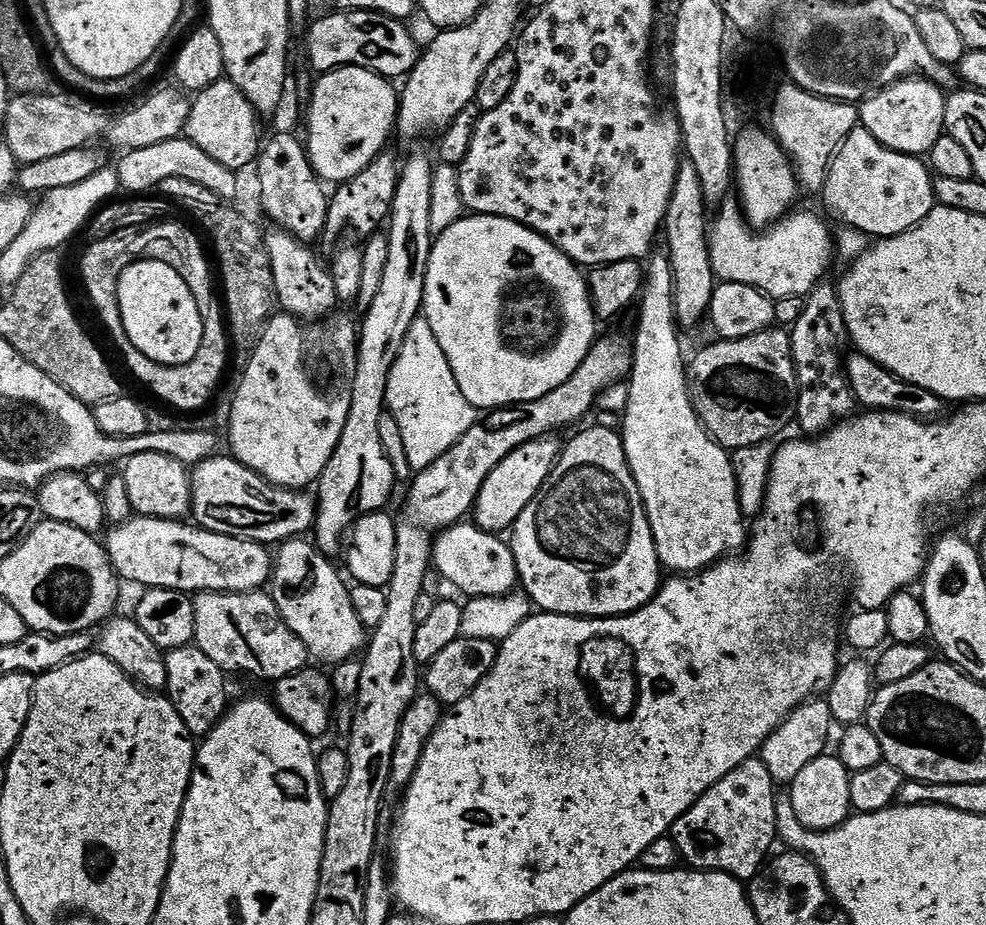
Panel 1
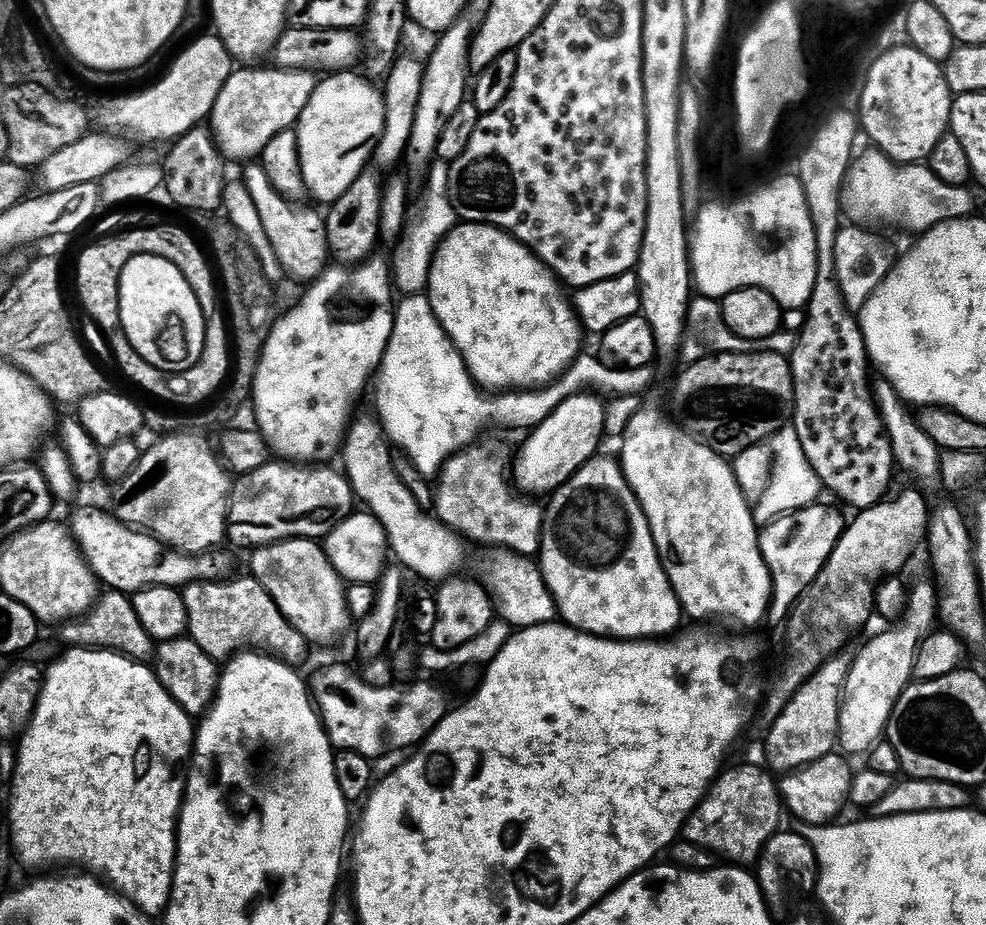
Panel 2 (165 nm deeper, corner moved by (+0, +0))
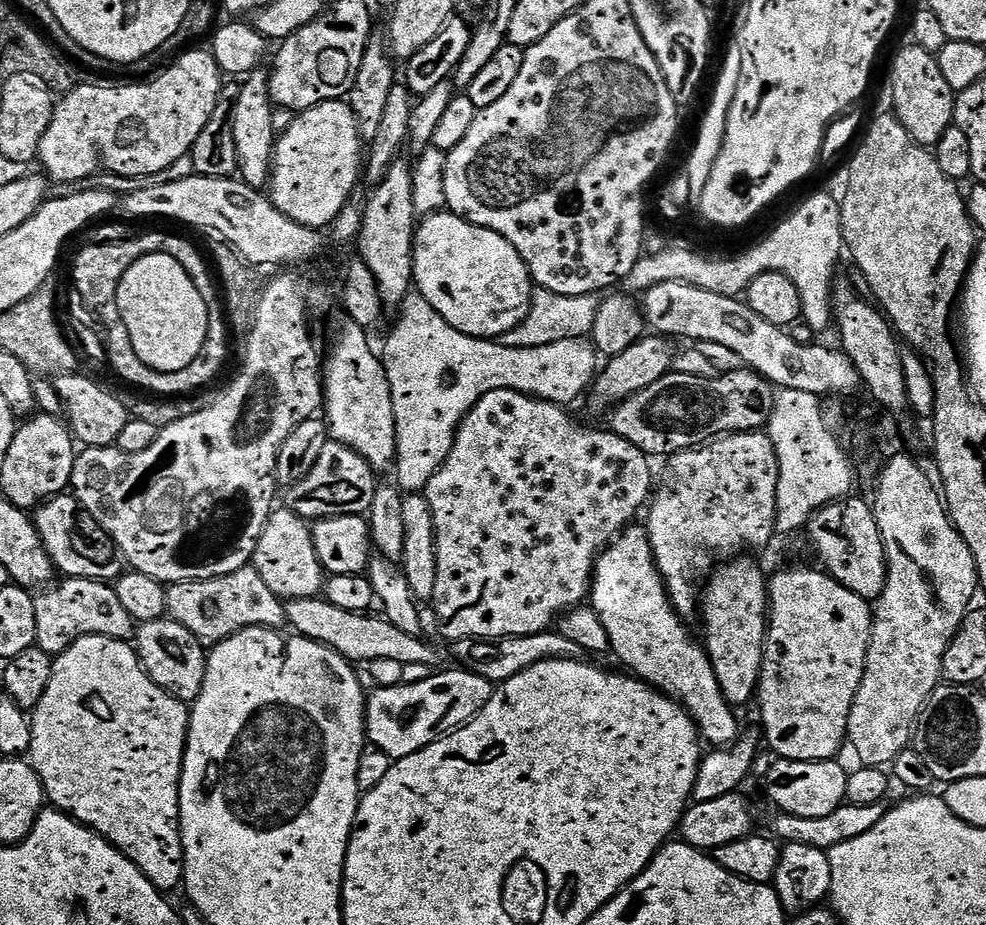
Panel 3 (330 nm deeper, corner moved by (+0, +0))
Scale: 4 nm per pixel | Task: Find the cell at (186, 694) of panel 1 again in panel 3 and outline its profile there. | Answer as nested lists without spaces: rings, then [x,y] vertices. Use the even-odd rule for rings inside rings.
[[[171,618],[140,624],[134,637],[134,647],[136,655],[140,657],[140,665],[162,690],[185,702],[195,702],[200,697],[208,657],[205,645],[194,634],[190,634],[186,626]]]

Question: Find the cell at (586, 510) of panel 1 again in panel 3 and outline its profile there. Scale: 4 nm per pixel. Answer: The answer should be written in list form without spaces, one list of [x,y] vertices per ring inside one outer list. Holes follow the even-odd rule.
[[[628,526],[623,529],[609,543],[608,547],[600,553],[599,558],[596,559],[596,570],[592,573],[592,590],[590,593],[590,607],[592,607],[598,614],[598,618],[602,618],[602,626],[606,626],[606,634],[608,635],[608,647],[614,653],[616,651],[616,656],[625,664],[627,671],[631,675],[641,679],[645,684],[652,685],[653,688],[669,695],[672,699],[677,700],[679,704],[683,704],[685,708],[688,709],[689,714],[692,716],[692,720],[695,721],[696,727],[699,728],[701,737],[705,741],[708,740],[713,745],[713,749],[719,750],[728,747],[728,745],[735,742],[736,737],[740,735],[742,731],[742,725],[736,721],[736,716],[734,713],[733,705],[729,704],[728,699],[722,694],[722,690],[718,686],[718,674],[714,674],[714,666],[710,662],[708,653],[706,651],[705,645],[701,643],[699,639],[692,640],[692,636],[688,633],[688,628],[685,621],[680,615],[677,614],[674,606],[672,605],[672,599],[668,597],[668,588],[664,584],[663,578],[660,576],[660,571],[656,565],[656,559],[652,553],[652,543],[648,537],[647,527],[640,526],[640,528],[632,528],[636,526]]]

